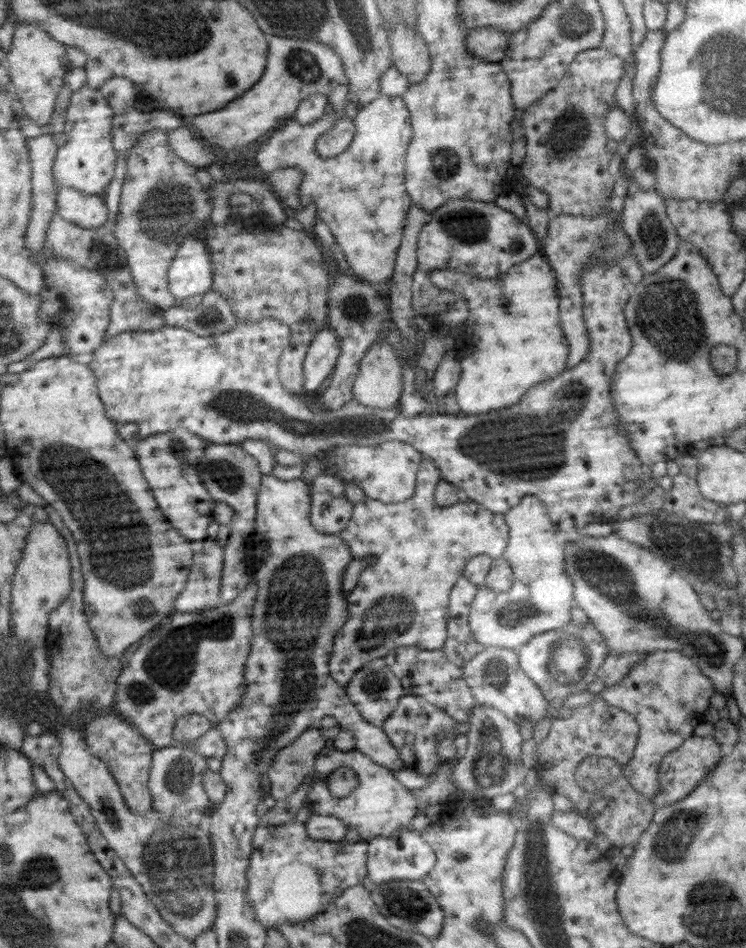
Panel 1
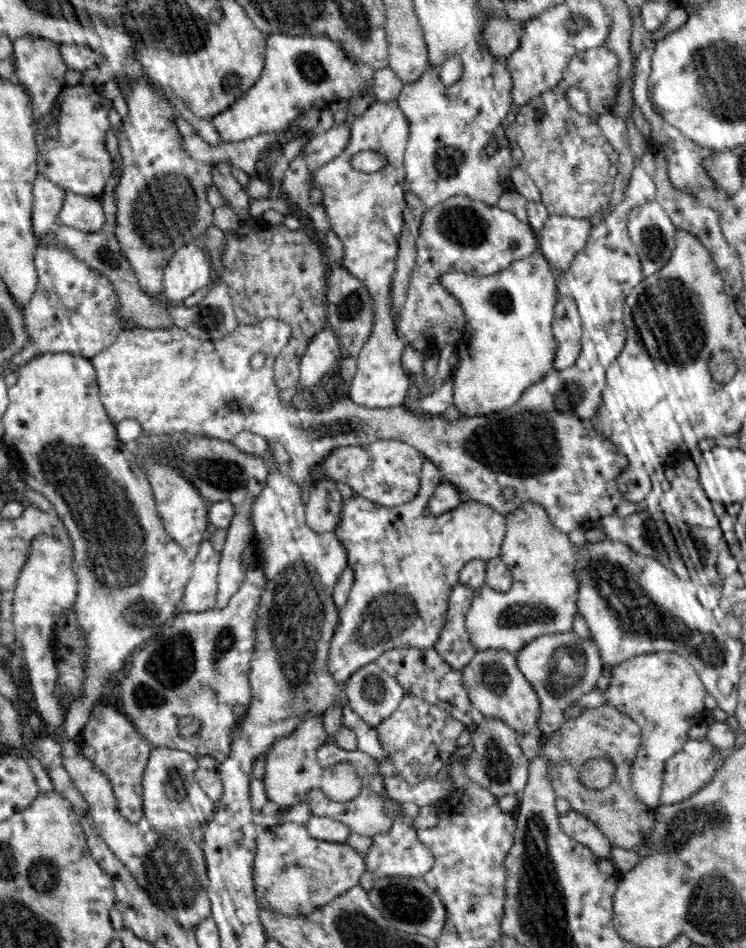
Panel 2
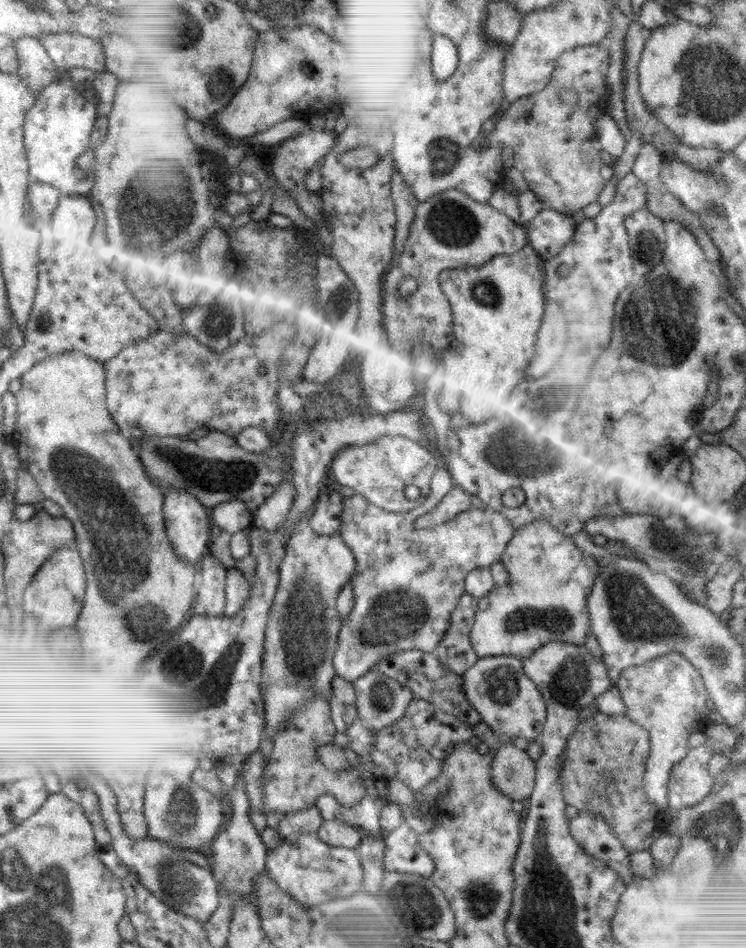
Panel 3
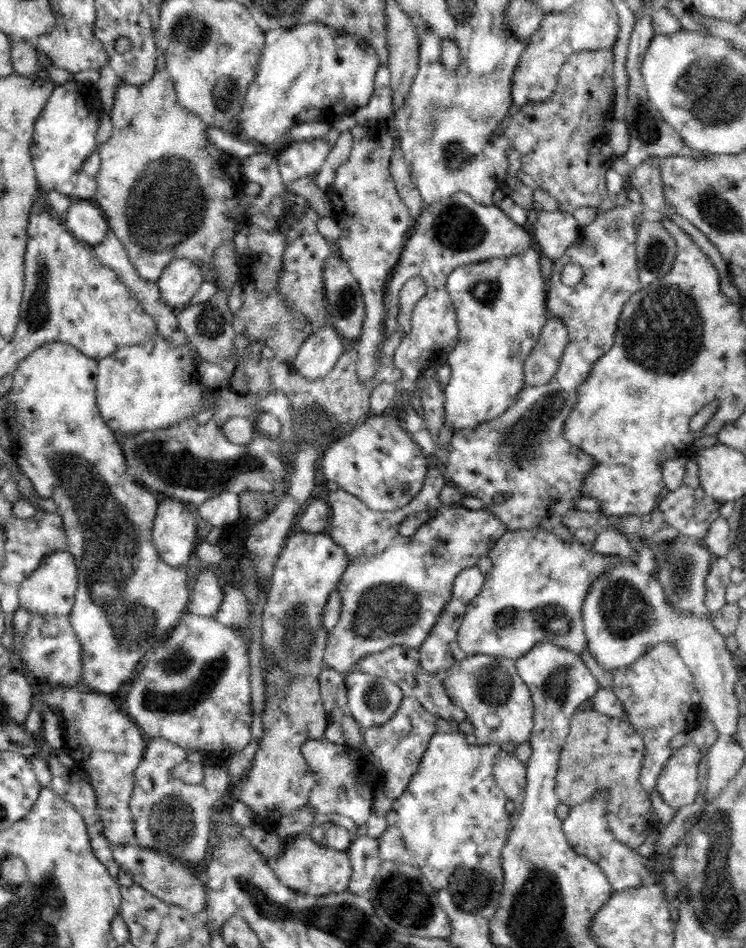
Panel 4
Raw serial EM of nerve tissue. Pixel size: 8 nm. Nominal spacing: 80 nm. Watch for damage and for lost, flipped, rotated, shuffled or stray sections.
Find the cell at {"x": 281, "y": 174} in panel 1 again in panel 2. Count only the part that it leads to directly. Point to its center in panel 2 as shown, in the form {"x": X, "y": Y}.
{"x": 321, "y": 148}

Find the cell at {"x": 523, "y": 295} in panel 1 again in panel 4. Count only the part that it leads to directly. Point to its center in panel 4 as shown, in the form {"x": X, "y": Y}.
{"x": 501, "y": 304}

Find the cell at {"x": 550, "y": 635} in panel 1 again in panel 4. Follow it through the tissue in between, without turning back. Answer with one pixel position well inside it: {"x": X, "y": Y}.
{"x": 550, "y": 894}

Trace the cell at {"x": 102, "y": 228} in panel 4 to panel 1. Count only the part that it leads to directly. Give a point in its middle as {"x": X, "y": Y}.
{"x": 85, "y": 211}

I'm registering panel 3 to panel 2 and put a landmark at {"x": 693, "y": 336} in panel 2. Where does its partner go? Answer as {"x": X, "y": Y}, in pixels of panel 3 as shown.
{"x": 685, "y": 333}

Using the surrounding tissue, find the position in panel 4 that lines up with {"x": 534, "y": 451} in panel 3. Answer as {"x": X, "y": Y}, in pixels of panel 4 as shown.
{"x": 525, "y": 450}

